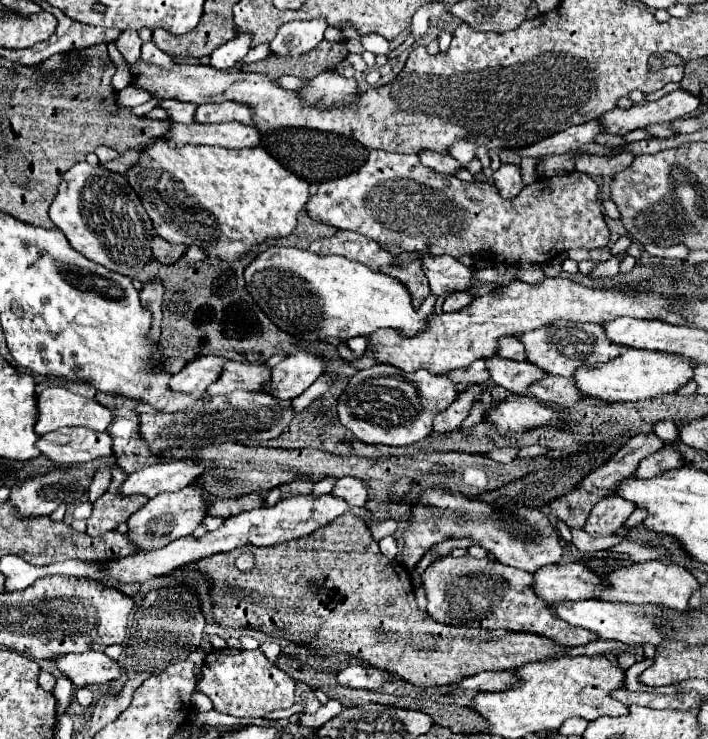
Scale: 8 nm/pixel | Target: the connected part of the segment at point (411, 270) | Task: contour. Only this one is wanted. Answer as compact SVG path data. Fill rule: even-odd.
M411 263L407 267L381 267L383 275L389 275L393 279L397 279L399 283L405 285L407 291L411 291L411 299L415 309L421 307L421 303L425 301L425 297L431 293L431 289L427 287L427 279L423 275L423 269L419 267L419 263Z

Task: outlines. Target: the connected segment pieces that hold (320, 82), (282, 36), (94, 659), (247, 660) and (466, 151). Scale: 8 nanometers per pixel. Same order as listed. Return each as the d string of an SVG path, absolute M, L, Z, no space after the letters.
M325 71L317 75L311 85L301 89L301 95L307 103L317 103L321 107L333 105L337 101L347 101L351 95L357 95L355 79L341 77L337 71Z
M325 17L311 21L283 23L271 41L271 53L275 55L299 55L311 51L321 39L329 23Z
M87 651L81 655L67 653L67 655L57 655L51 661L77 687L99 685L99 683L107 683L107 681L121 677L121 669L119 669L117 661L109 659L101 651Z
M215 649L205 657L197 689L211 697L213 709L233 717L257 719L275 709L285 709L295 703L295 681L275 667L259 649Z
M455 143L455 147L449 149L449 155L457 159L461 167L467 167L467 163L475 157L475 149L477 147L471 147L471 143Z

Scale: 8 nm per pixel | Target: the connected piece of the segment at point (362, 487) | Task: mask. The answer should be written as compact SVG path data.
M341 477L337 481L333 493L347 499L347 503L353 507L363 507L369 501L367 483L363 479L355 479L355 477Z

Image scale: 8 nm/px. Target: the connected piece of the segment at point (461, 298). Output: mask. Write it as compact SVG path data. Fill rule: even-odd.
M455 293L455 295L451 295L451 297L445 299L443 312L459 311L465 307L465 305L469 305L469 303L471 303L471 295L467 295L467 293Z

